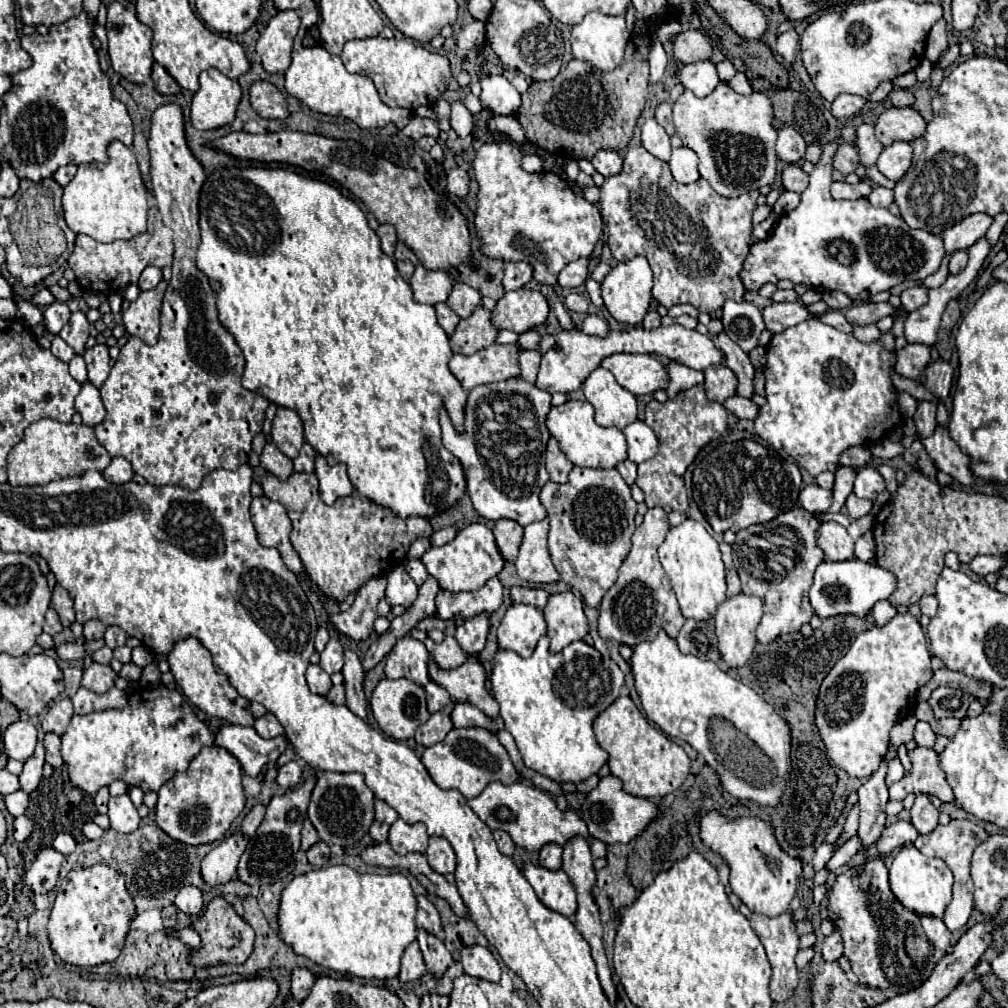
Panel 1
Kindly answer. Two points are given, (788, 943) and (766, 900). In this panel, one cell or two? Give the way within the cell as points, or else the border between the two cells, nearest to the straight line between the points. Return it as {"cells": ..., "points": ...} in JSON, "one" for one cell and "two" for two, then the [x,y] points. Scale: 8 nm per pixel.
{"cells":"two","points":[[752,914],[760,913],[761,915],[766,915],[767,917],[778,917],[779,915],[781,915],[781,913],[785,913],[785,911],[790,910]]}

